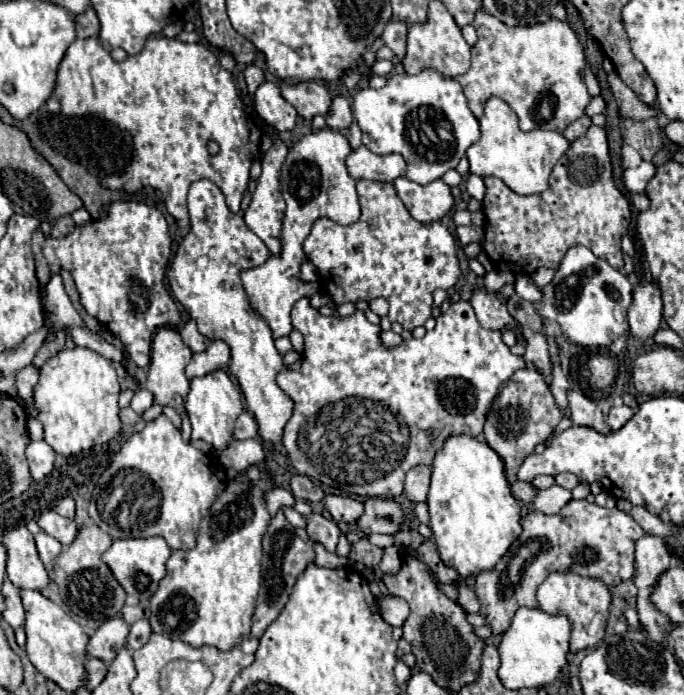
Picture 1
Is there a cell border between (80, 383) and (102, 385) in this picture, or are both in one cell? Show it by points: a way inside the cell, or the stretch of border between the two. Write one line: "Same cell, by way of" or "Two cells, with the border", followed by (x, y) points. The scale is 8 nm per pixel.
Same cell, by way of (91, 384)

